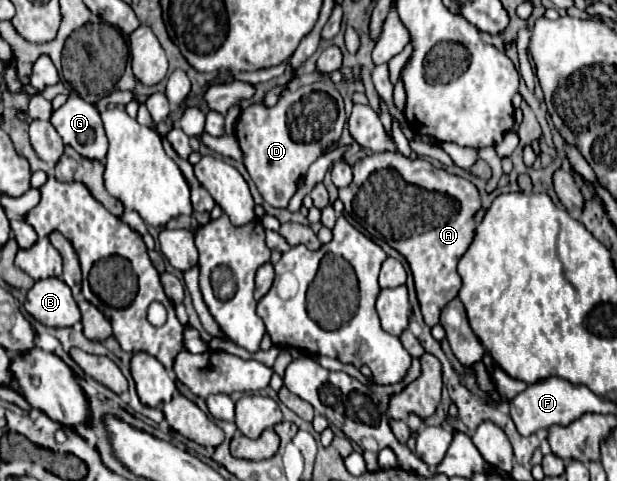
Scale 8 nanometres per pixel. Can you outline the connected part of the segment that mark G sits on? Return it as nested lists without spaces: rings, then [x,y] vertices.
[[[70,94],[66,104],[52,112],[50,122],[62,136],[64,144],[70,144],[80,156],[90,160],[106,158],[108,138],[94,104],[86,102],[78,94]]]

